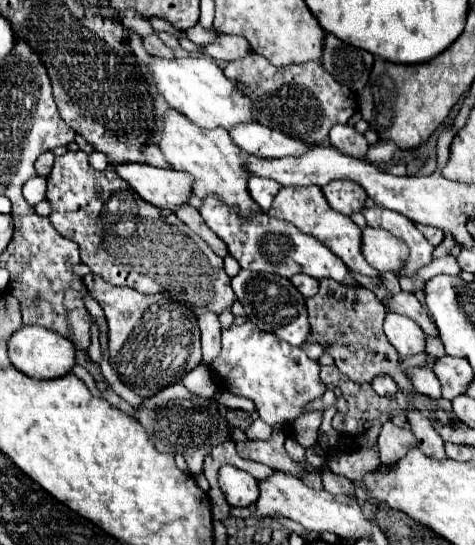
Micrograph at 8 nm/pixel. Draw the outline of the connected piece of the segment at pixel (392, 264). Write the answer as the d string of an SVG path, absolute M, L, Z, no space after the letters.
M365 225L361 239L361 253L371 267L383 273L383 271L399 271L399 267L407 259L409 249L401 239L397 239L389 231Z

